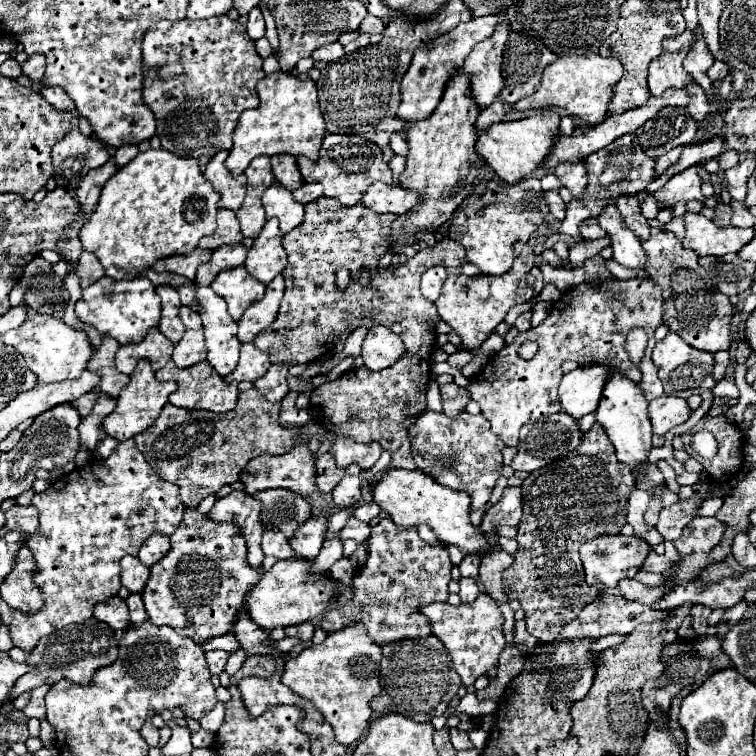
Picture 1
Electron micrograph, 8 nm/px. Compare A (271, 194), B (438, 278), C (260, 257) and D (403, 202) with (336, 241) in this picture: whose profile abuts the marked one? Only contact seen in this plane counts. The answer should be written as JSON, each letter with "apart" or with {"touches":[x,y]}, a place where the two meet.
{"A":{"touches":[300,223]},"B":{"touches":[420,281]},"C":{"touches":[285,253]},"D":{"touches":[376,211]}}

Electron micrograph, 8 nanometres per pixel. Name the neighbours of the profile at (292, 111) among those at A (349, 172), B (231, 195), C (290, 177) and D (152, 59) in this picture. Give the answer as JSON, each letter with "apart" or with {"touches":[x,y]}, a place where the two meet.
{"A":{"touches":[318,151]},"B":{"touches":[229,169]},"C":{"touches":[284,153]},"D":{"touches":[246,109]}}

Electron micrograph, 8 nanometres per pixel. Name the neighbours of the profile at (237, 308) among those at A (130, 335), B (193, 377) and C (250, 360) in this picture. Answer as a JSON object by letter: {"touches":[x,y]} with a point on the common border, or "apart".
{"A":"apart","B":"apart","C":"apart"}

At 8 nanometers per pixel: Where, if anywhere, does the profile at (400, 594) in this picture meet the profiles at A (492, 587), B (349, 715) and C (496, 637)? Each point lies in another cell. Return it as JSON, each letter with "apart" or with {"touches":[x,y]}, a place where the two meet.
{"A":"apart","B":{"touches":[365,629]},"C":{"touches":[427,616]}}

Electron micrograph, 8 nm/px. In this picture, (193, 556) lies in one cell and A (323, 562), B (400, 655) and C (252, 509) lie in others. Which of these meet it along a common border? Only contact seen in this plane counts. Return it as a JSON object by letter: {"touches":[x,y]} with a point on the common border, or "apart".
{"A":"apart","B":"apart","C":{"touches":[243,537]}}

